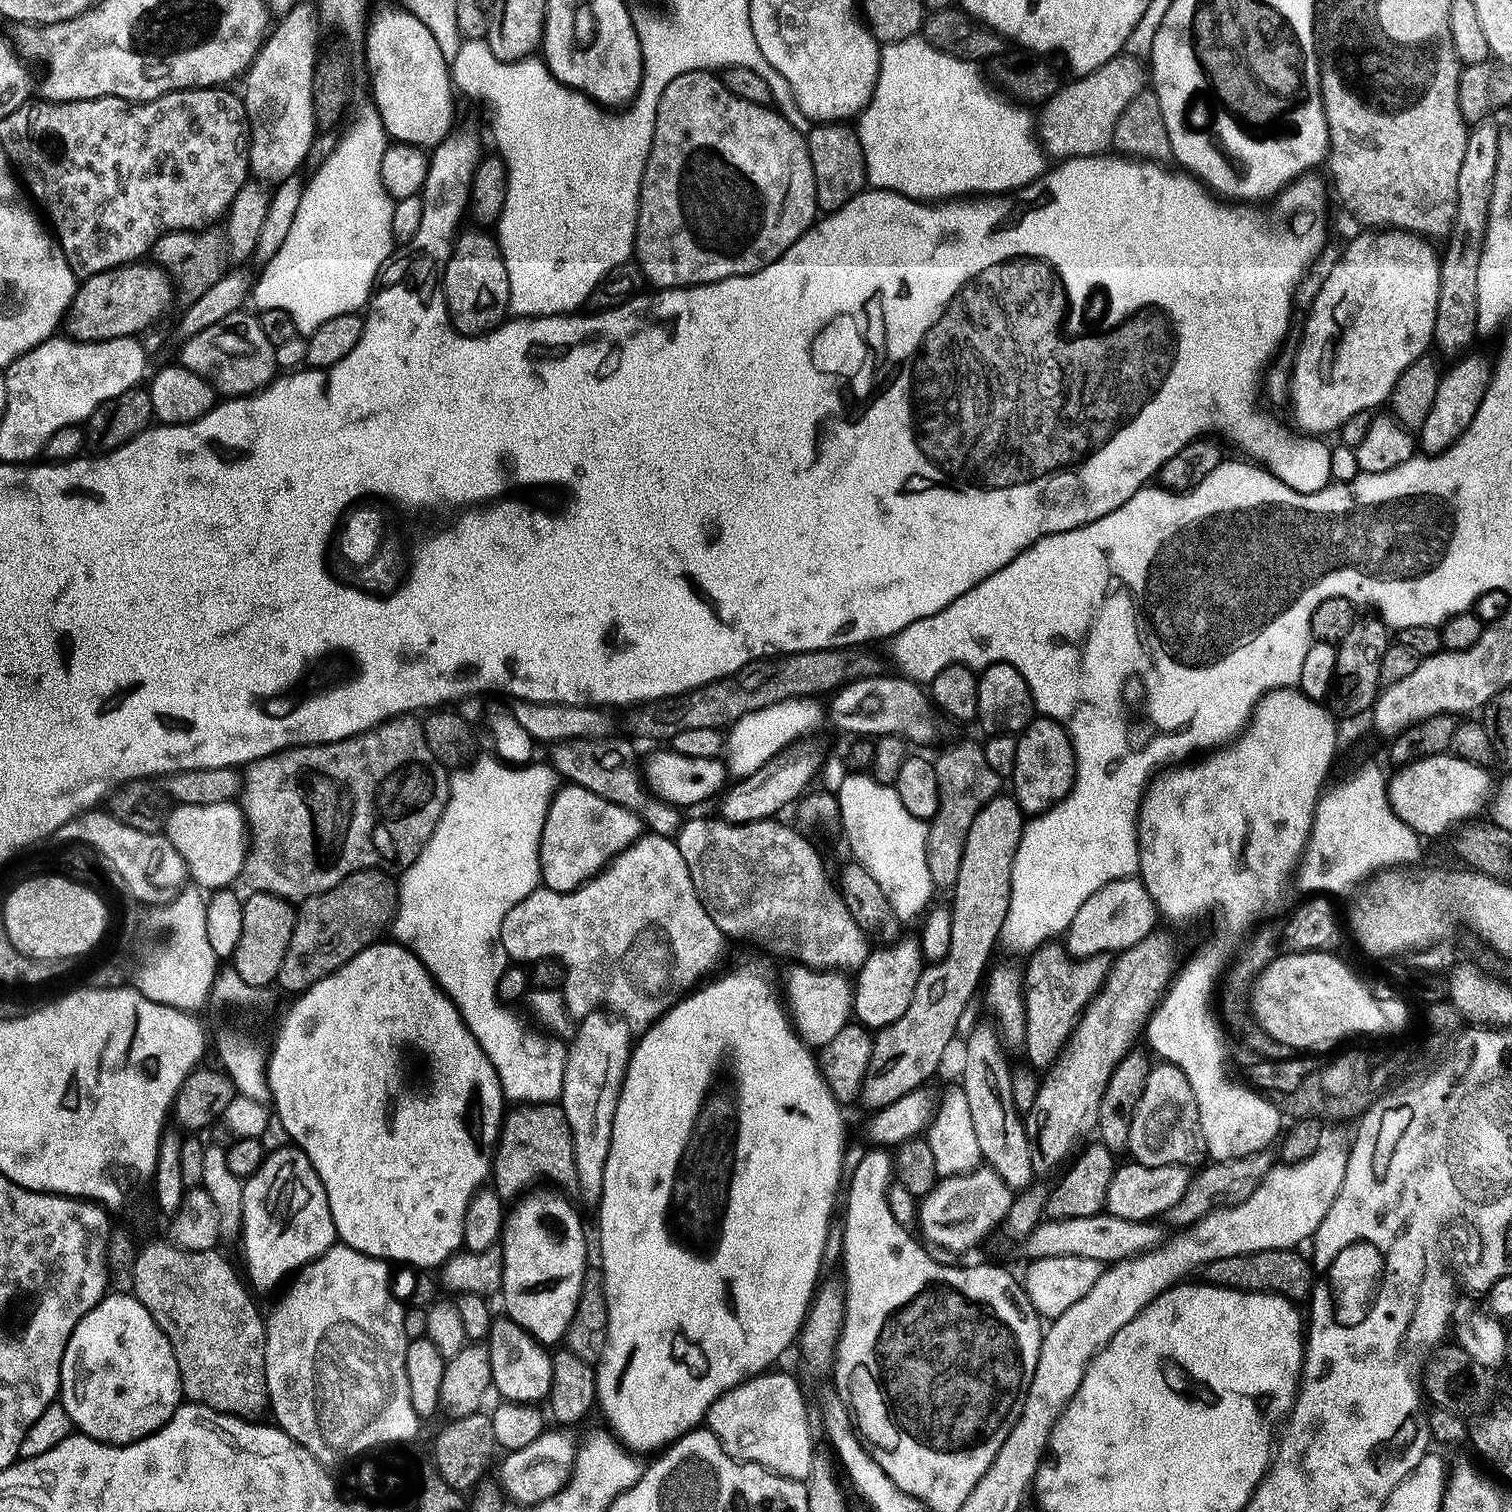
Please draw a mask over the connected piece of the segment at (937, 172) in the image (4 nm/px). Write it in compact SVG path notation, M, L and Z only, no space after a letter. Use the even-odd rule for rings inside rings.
M909 38L906 40L893 40L885 43L880 49L880 69L876 85L872 91L872 97L868 99L868 105L858 117L858 139L864 151L864 165L868 175L868 184L873 189L884 188L888 192L897 192L903 196L908 196L912 200L921 202L936 202L941 198L951 197L953 194L964 194L967 188L977 188L980 194L1008 194L1018 188L1023 188L1026 184L1031 184L1036 180L1046 168L1046 160L1038 151L1037 145L1028 137L1028 131L1033 131L1034 116L1027 112L1029 109L1024 106L1020 108L1007 108L1004 100L992 88L987 88L980 81L980 72L975 63L960 60L956 56L951 56L945 52L940 52L933 44L929 44L923 38Z

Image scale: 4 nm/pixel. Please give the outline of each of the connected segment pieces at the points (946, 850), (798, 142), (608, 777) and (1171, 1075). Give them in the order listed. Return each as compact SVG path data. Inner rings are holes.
M956 744L952 752L944 752L935 757L938 778L938 808L927 821L926 866L930 866L933 885L951 885L958 874L966 838L974 826L976 816L1001 795L1002 778L986 766L983 747L977 744Z
M701 70L699 72L678 74L678 78L674 78L674 82L670 82L670 86L666 86L666 90L662 90L660 100L656 104L656 121L652 127L652 142L648 146L648 157L644 163L644 173L642 174L642 182L640 183L640 201L638 202L638 210L636 211L636 243L634 245L635 263L642 270L645 281L656 290L661 288L693 288L696 284L713 284L714 282L722 282L726 278L754 274L758 270L770 266L770 262L774 262L782 254L786 254L786 250L790 250L790 246L794 246L794 242L798 242L798 238L812 227L818 216L818 209L816 207L816 187L814 186L814 166L810 162L808 141L802 135L801 129L792 128L790 122L786 122L786 118L782 118L775 107L767 104L756 104L753 101L747 101L746 98L739 97L736 93L732 93L728 88L727 83L725 83L721 77L719 80L718 77L711 76L710 73L711 71Z
M617 736L580 737L575 741L558 741L550 747L548 762L557 775L569 783L580 784L598 797L622 805L635 813L645 827L653 834L673 837L684 821L679 809L673 808L665 800L652 795L645 784L639 765L633 763L633 756L627 754L625 742ZM625 760L624 768L621 768Z
M1163 1062L1157 1065L1157 1068L1156 1065L1149 1067L1146 1086L1132 1112L1127 1151L1132 1152L1135 1163L1150 1168L1167 1164L1203 1165L1206 1160L1204 1135L1194 1090L1180 1068Z

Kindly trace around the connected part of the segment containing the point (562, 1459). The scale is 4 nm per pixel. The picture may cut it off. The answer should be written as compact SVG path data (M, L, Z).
M545 1430L524 1449L514 1449L504 1456L506 1458L500 1464L498 1484L509 1501L517 1500L525 1506L541 1504L543 1500L560 1491L564 1483L572 1477L578 1447L577 1437L572 1437L568 1430L556 1431L560 1432Z

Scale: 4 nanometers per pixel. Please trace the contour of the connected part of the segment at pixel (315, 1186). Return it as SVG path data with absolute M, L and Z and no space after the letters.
M287 1147L276 1148L273 1152L271 1149L256 1172L243 1181L242 1218L240 1219L238 1245L240 1244L240 1252L244 1255L245 1269L243 1268L243 1271L246 1273L247 1283L257 1293L258 1291L268 1292L276 1287L279 1289L293 1273L310 1261L317 1260L338 1240L334 1218L330 1214L330 1202L326 1202L326 1190L310 1158L306 1158L306 1154L298 1147Z

